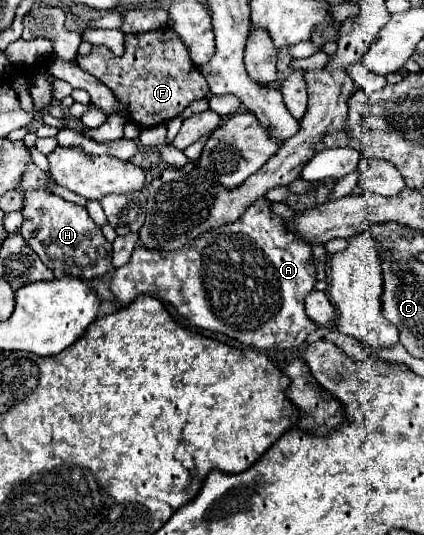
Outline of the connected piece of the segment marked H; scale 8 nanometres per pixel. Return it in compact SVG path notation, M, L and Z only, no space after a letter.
M35 188L25 190L25 204L21 212L25 216L21 226L23 238L51 270L67 272L85 280L103 276L111 270L111 242L101 234L99 226L89 218L83 206L49 194L43 188Z

